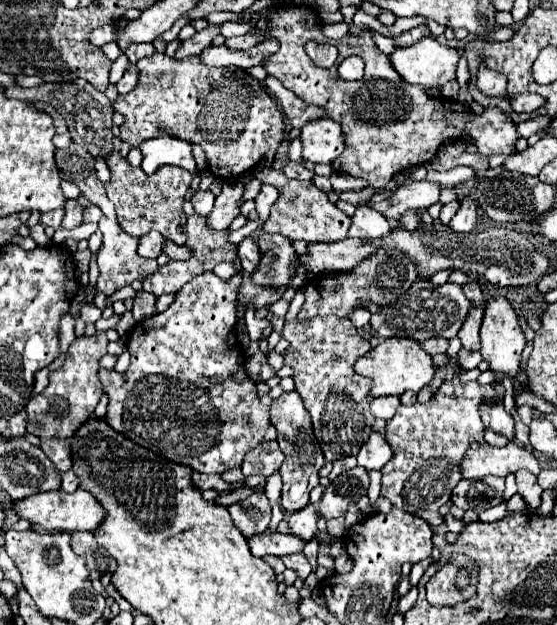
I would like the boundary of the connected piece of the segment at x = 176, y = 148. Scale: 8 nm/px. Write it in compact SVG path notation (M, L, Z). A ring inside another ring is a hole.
M157 137L141 143L141 153L143 153L143 163L141 169L147 171L149 175L155 173L161 165L179 165L193 175L199 175L197 163L191 153L191 145L187 141L179 141L175 137Z

